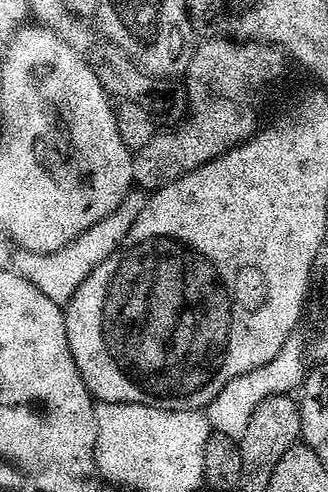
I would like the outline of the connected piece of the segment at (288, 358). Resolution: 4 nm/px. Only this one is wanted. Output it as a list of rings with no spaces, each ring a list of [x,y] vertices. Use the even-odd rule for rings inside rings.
[[[295,334],[286,342],[283,350],[279,350],[279,358],[275,358],[275,362],[267,362],[267,366],[235,378],[213,399],[207,409],[210,429],[219,434],[227,434],[227,438],[240,442],[248,423],[251,422],[251,414],[255,414],[255,406],[272,396],[296,393],[305,379],[306,371],[305,340],[301,334]]]

